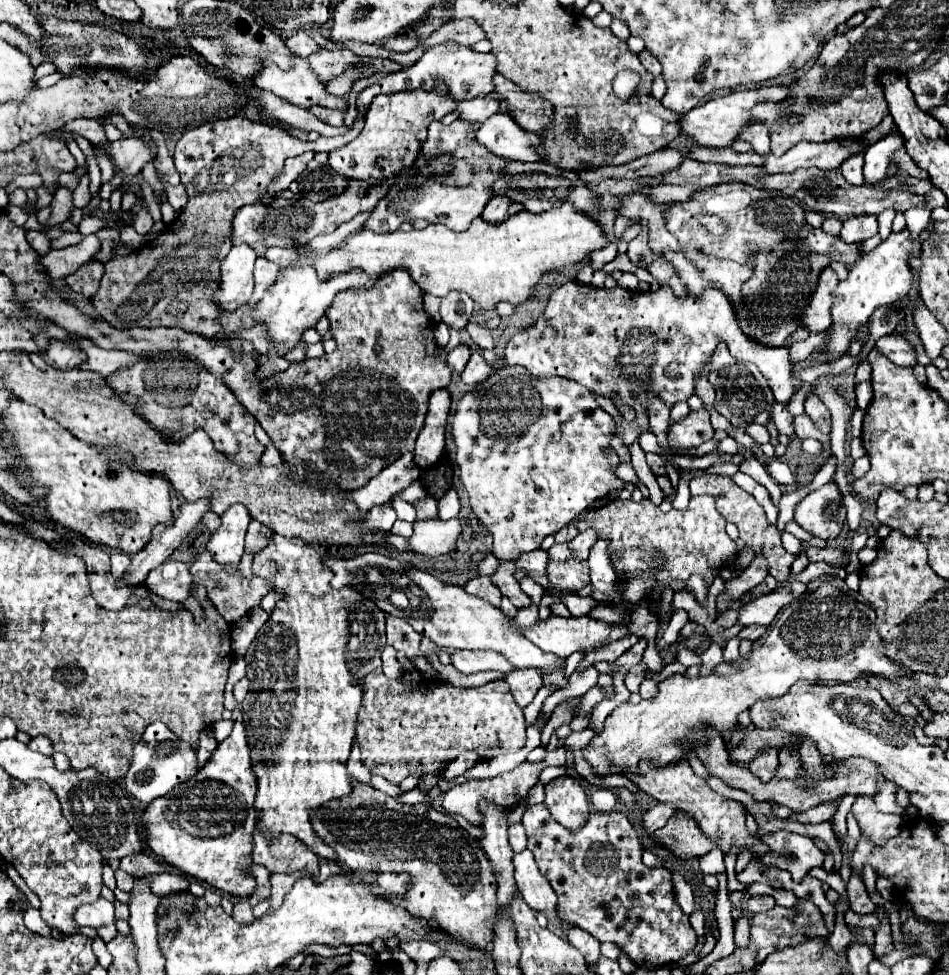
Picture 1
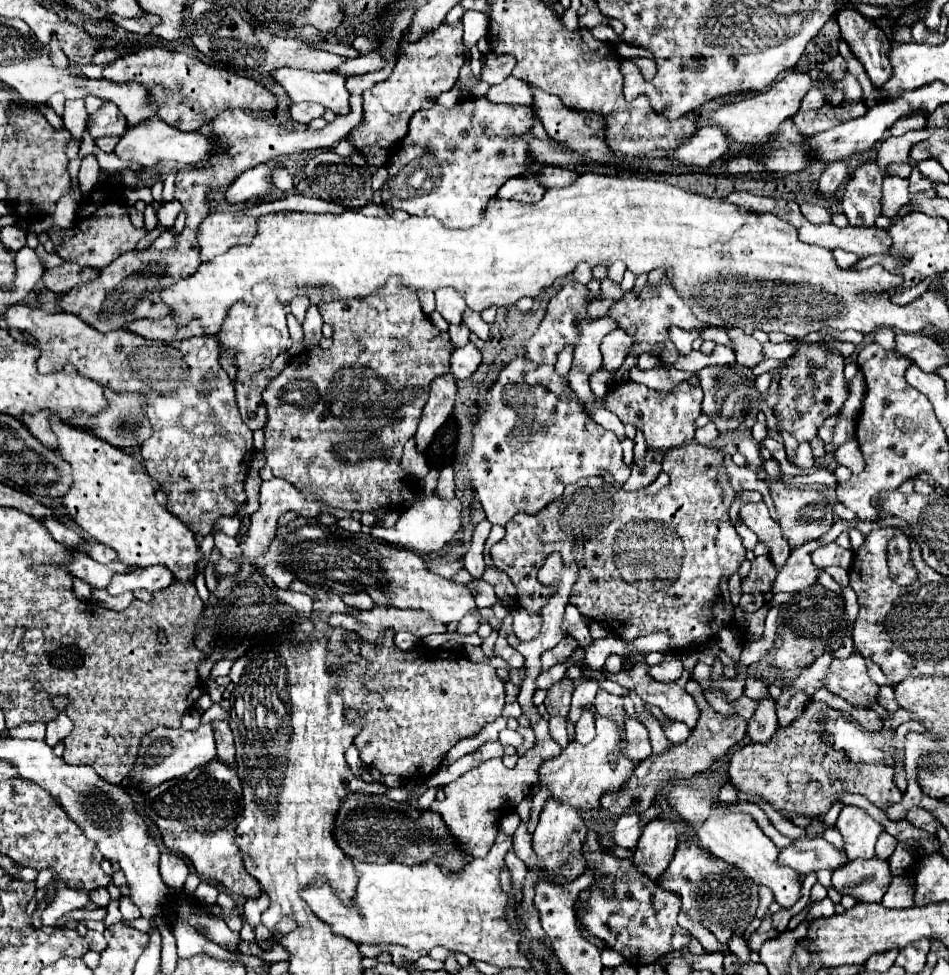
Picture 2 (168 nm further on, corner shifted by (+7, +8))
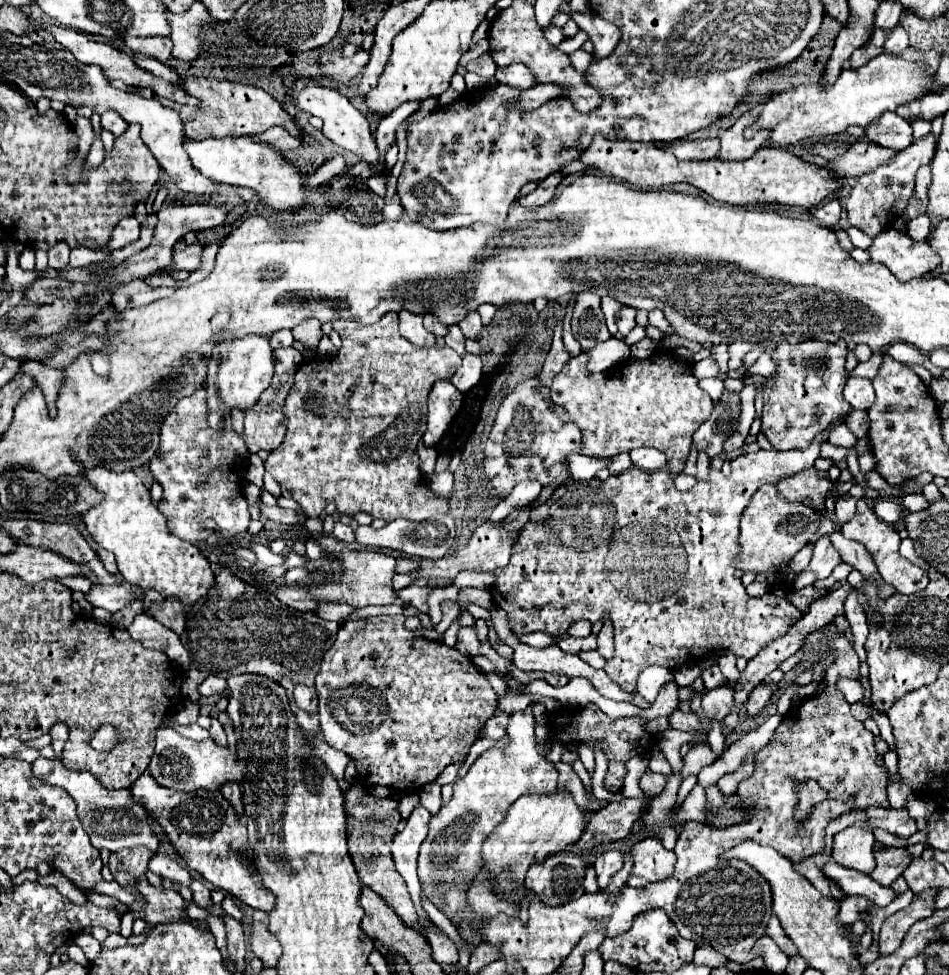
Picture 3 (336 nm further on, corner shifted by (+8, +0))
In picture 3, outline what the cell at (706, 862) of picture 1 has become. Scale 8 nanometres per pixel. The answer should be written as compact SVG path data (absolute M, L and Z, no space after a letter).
M772 914L767 924L766 934L776 942L776 944L788 957L799 954L796 946L792 942L792 940L786 935L781 927L778 918L774 914Z

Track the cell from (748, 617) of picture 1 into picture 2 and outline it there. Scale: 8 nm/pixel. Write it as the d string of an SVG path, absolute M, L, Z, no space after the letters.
M812 540L796 550L792 550L790 558L786 560L784 568L778 572L770 592L778 594L778 592L800 592L808 586L812 586L818 578L818 574L822 572L818 566L812 564L810 552L816 550L820 546L818 540Z

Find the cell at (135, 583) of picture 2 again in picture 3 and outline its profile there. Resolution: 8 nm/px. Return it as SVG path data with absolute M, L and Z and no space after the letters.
M123 582L121 586L91 586L89 594L85 594L85 600L93 606L93 608L103 608L107 612L117 612L121 610L131 598L143 598L145 590L141 590L139 586L131 586L127 582Z

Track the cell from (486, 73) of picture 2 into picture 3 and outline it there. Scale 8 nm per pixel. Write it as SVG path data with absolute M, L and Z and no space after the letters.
M511 64L507 68L497 68L497 82L499 84L509 84L513 88L527 90L529 86L537 84L537 78L533 78L531 70L523 64Z

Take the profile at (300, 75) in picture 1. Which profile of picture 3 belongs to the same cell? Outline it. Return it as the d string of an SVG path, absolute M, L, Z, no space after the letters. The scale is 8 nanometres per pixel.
M307 86L307 88L303 88L303 90L297 94L297 100L295 100L295 102L297 102L297 108L299 108L299 110L309 112L309 114L313 114L313 116L317 116L317 118L321 118L321 120L325 122L325 136L327 136L333 144L337 144L337 146L341 146L341 148L345 148L345 150L349 150L349 152L361 156L361 160L367 162L369 168L371 168L375 174L385 174L385 178L389 178L389 170L387 170L385 162L379 160L379 152L377 152L375 138L371 136L369 120L367 120L345 96L341 96L341 94L339 94L337 90L333 90L333 88Z

